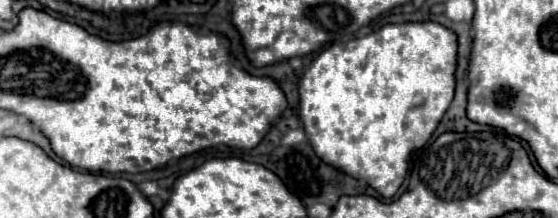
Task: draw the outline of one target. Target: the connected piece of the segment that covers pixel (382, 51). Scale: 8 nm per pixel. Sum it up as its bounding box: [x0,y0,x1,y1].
[300,22,456,198]

